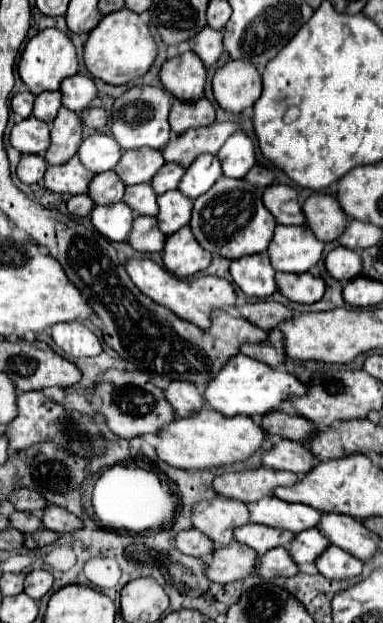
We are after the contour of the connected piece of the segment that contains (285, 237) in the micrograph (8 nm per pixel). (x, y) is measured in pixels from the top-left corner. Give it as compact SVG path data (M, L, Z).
M276 225L274 237L268 245L268 257L276 271L306 273L322 257L324 243L302 225Z

